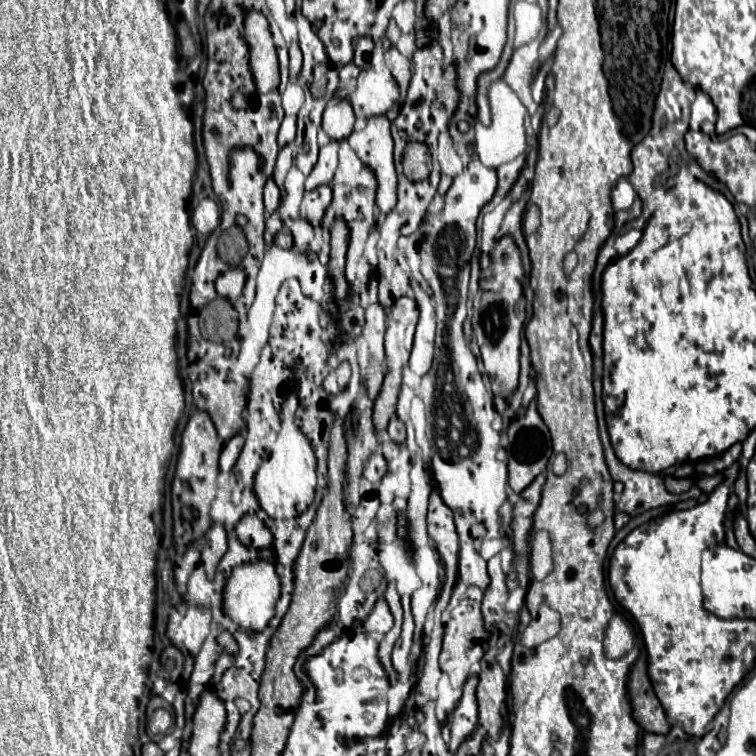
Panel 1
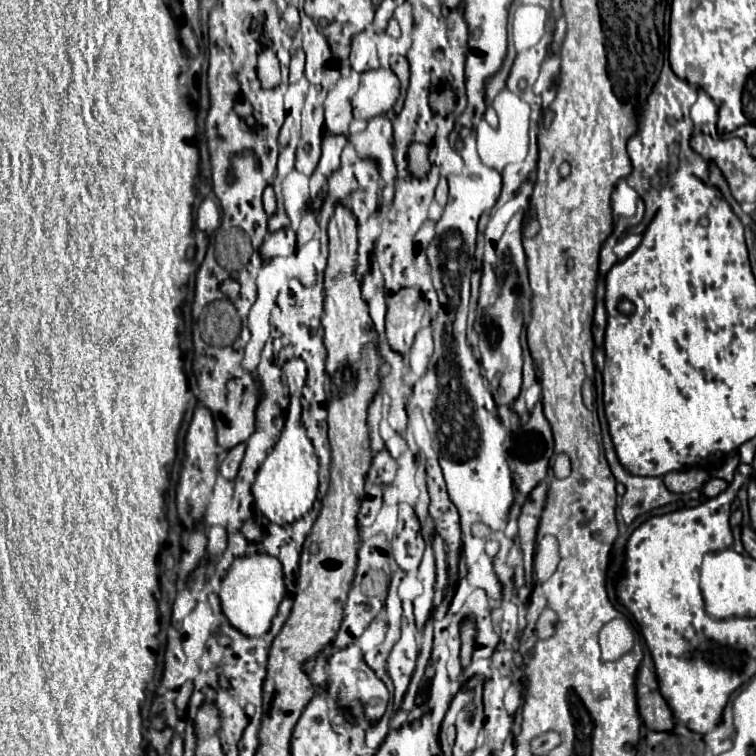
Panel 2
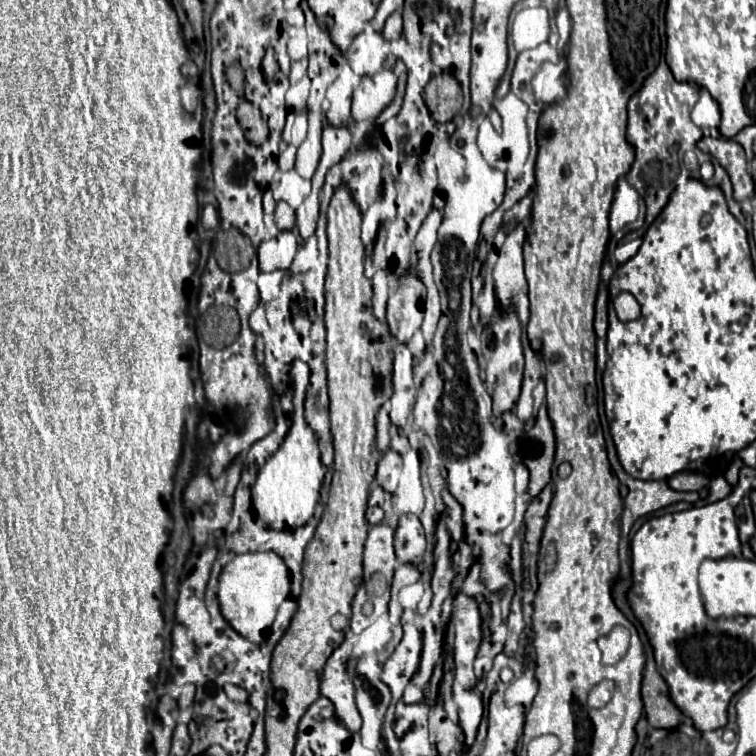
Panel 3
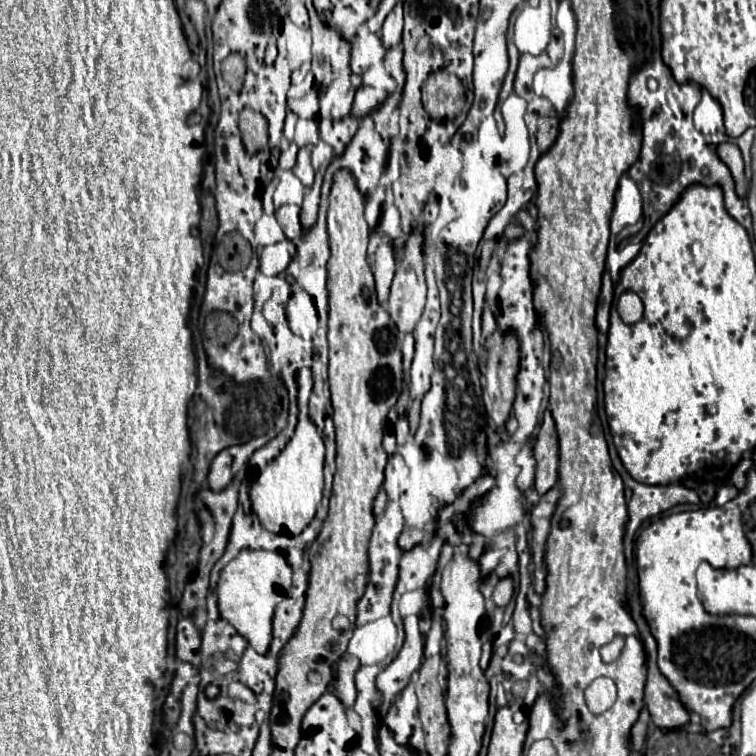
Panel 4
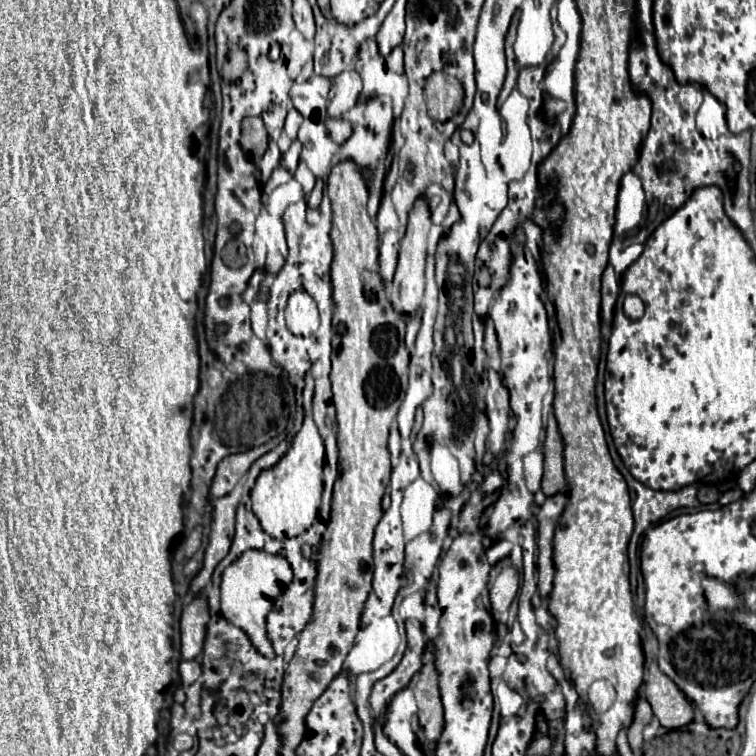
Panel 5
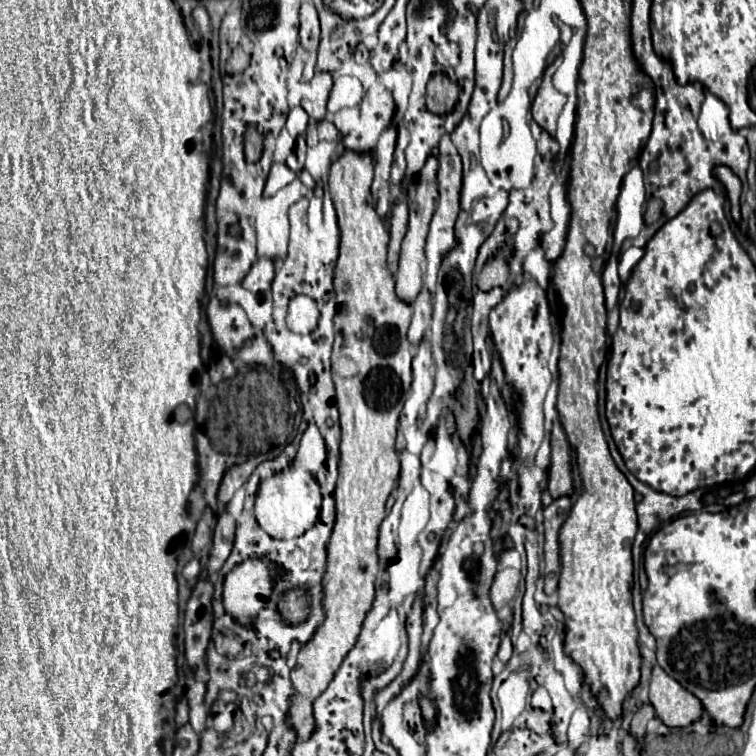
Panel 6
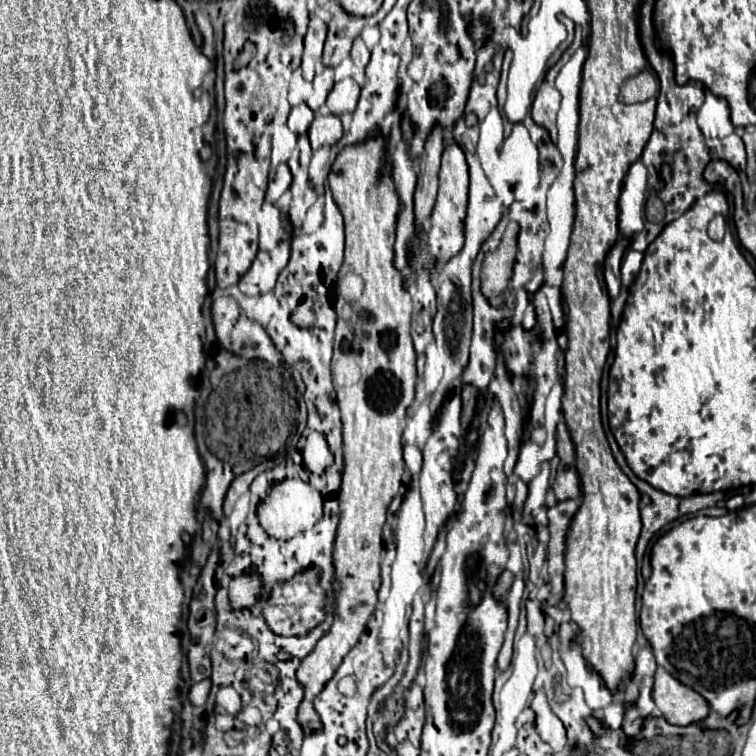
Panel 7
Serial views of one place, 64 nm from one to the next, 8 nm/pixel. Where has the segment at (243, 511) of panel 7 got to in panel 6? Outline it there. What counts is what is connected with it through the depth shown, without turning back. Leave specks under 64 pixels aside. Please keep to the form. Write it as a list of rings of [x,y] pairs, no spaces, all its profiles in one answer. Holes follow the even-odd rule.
[[[238,490],[228,506],[228,511],[234,518],[236,526],[238,526],[238,515],[241,515],[243,511],[245,499],[246,493],[243,490]]]

